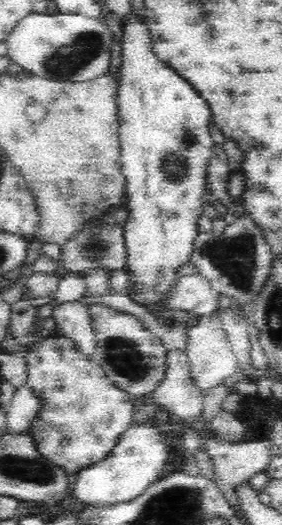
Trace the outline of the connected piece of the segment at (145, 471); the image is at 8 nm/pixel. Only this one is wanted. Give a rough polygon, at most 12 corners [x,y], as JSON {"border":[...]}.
{"border":[[134,421],[76,473],[85,508],[133,501],[162,479],[164,431]]}

